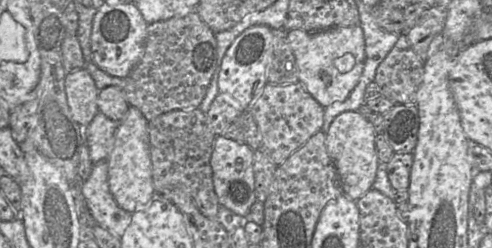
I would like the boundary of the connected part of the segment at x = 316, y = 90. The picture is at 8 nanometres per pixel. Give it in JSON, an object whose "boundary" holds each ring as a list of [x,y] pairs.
{"boundary":[[[360,25],[338,26],[322,31],[287,31],[287,40],[299,68],[299,82],[325,108],[348,98],[358,84],[365,62],[365,39]]]}

